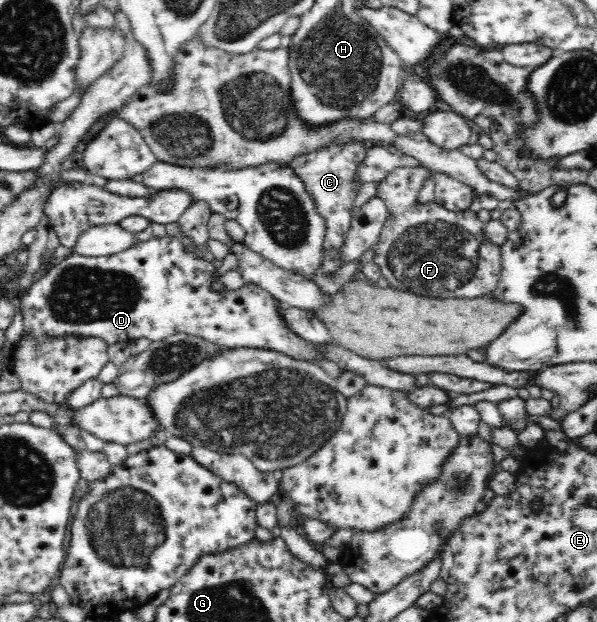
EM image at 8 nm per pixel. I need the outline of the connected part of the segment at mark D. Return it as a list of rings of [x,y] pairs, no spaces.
[[[168,235],[144,242],[137,240],[131,248],[111,256],[88,257],[71,252],[40,274],[24,293],[20,303],[23,307],[24,332],[31,336],[97,336],[107,344],[131,342],[137,338],[160,341],[183,333],[227,349],[271,349],[310,363],[328,359],[324,356],[324,348],[330,343],[315,344],[289,330],[279,316],[277,300],[264,288],[253,283],[240,283],[226,292],[211,291],[211,274],[215,270],[211,261],[186,252],[176,237]]]

